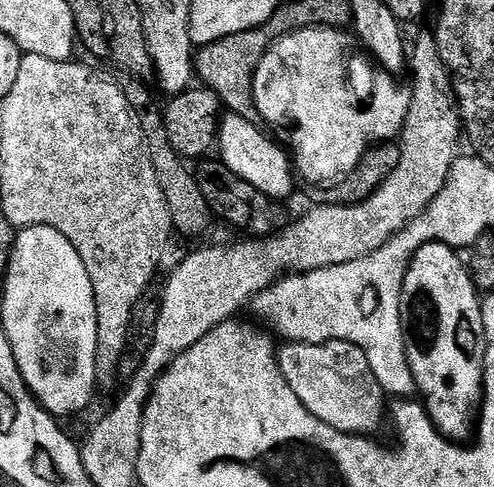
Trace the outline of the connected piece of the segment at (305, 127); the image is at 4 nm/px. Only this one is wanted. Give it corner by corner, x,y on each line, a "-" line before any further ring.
315,26
314,28
306,28
305,30
295,30
293,34
284,34
277,38
275,42
269,46
268,51
262,56
262,60
258,64
256,73
252,75
252,95
254,96
254,104
260,113
260,122
265,127
273,126
276,129
275,137
286,147
288,154
294,163
294,170
301,178
304,177
308,182
324,182
323,184
331,184
339,182
350,172
354,172
354,168
358,168
358,160
362,160
362,156
367,150
371,150
377,144
388,144
399,135
404,129
404,121
408,115
410,108
410,100
412,95
407,85
399,86
397,79
391,74
383,72
377,73
376,83
372,86
372,99
368,102
365,110
359,110
352,103
352,98
348,95
348,62
344,59
344,38
340,30
332,30
329,26

